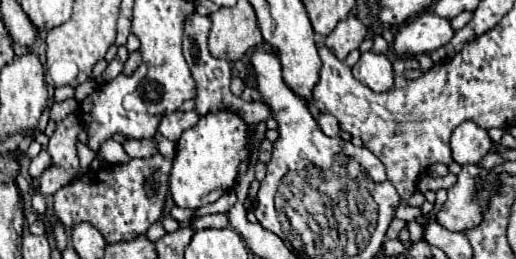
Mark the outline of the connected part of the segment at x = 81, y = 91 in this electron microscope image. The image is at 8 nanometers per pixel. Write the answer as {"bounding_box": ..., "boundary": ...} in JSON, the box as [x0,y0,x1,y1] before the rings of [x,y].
{"bounding_box":[74,78,97,104],"boundary":[[[88,78],[83,84],[79,85],[75,89],[74,94],[74,98],[76,99],[78,104],[80,104],[83,101],[83,99],[90,95],[95,90],[94,88],[96,86],[97,84],[95,80],[93,80],[92,78]]]}

